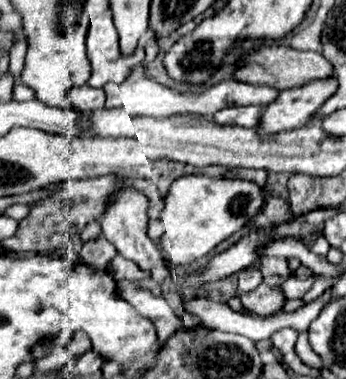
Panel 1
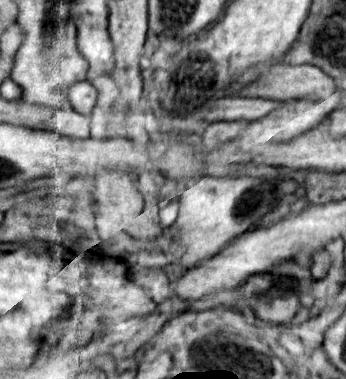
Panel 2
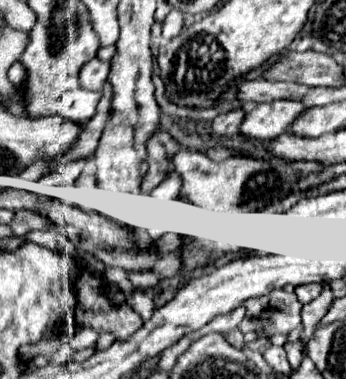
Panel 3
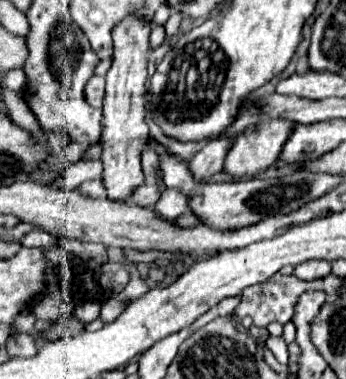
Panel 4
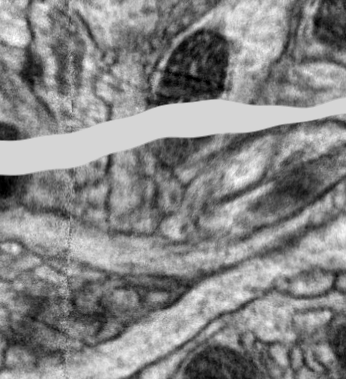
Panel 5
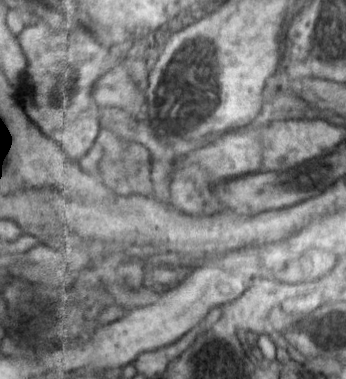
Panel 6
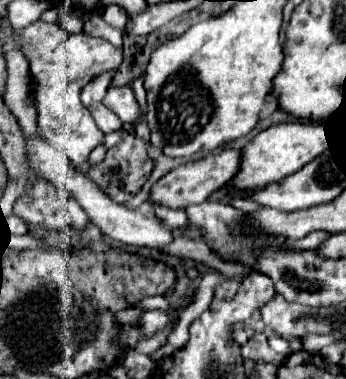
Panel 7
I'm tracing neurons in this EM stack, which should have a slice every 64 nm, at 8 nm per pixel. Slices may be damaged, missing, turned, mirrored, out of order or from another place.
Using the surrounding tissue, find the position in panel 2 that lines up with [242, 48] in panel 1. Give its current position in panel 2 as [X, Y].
[235, 66]

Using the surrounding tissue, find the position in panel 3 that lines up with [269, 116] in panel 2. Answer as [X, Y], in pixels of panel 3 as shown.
[275, 99]

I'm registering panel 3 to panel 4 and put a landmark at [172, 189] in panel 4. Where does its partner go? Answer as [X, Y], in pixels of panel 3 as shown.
[177, 168]

